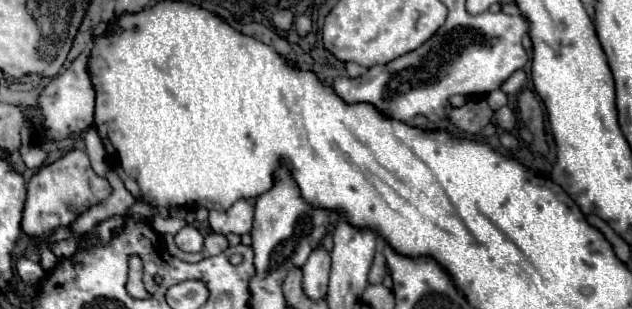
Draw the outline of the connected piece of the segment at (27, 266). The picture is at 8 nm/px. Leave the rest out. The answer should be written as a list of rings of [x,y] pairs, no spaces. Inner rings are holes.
[[[24,256],[18,258],[16,272],[18,272],[20,280],[26,282],[26,284],[30,284],[30,286],[34,286],[44,276],[44,268],[40,266],[40,262],[32,262],[32,260],[24,258]]]

